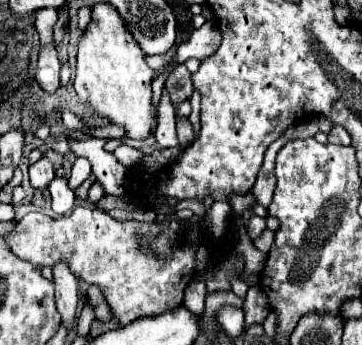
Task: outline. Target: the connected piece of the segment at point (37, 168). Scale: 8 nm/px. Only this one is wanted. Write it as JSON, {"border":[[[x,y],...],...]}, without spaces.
{"border":[[[40,157],[34,165],[30,165],[30,185],[34,189],[46,189],[54,179],[54,167],[48,157]]]}

